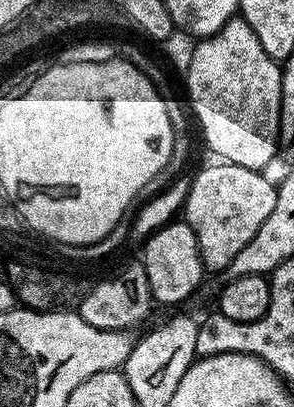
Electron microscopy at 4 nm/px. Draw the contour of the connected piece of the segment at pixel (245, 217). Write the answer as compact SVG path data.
M213 162L193 180L185 196L183 219L191 226L195 242L199 242L199 254L210 273L228 269L229 263L255 238L255 233L271 210L275 210L277 184L265 177L264 171L255 168L235 166L228 162Z

